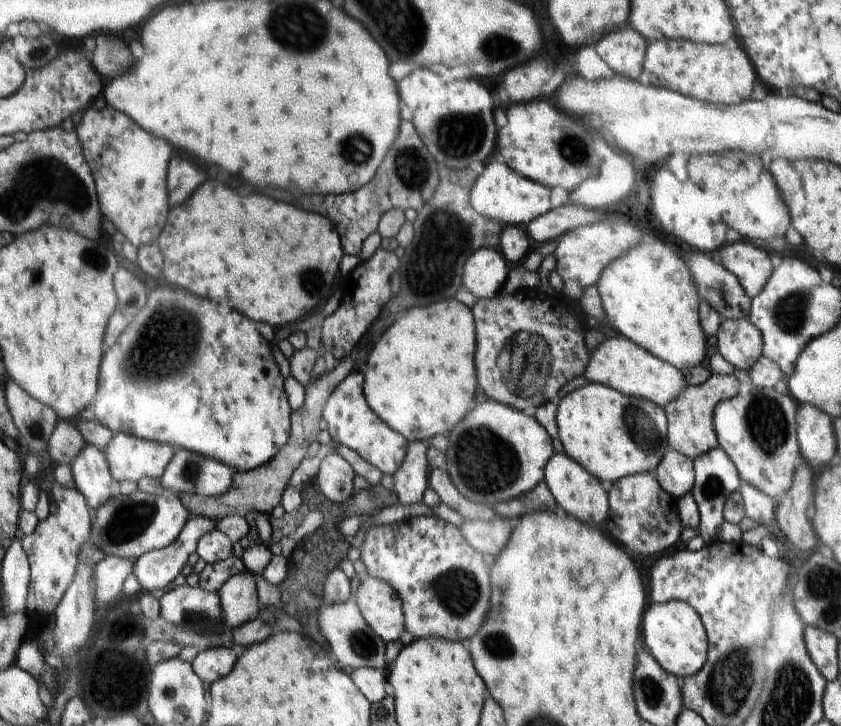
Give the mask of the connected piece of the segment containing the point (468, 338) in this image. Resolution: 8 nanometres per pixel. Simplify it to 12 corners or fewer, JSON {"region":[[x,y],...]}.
{"region":[[410,308],[365,398],[408,441],[446,435],[478,386],[472,312]]}

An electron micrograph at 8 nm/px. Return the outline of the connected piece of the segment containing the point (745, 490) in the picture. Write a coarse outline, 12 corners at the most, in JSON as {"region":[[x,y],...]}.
{"region":[[743,482],[745,516],[762,526],[776,521],[776,502]]}

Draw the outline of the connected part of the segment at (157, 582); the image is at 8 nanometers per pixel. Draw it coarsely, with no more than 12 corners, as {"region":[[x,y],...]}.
{"region":[[191,517],[172,545],[136,559],[143,591],[171,588],[216,522]]}

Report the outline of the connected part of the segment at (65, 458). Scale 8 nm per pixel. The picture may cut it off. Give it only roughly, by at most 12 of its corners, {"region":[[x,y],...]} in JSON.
{"region":[[58,422],[49,439],[54,464],[71,465],[85,444],[76,425]]}

